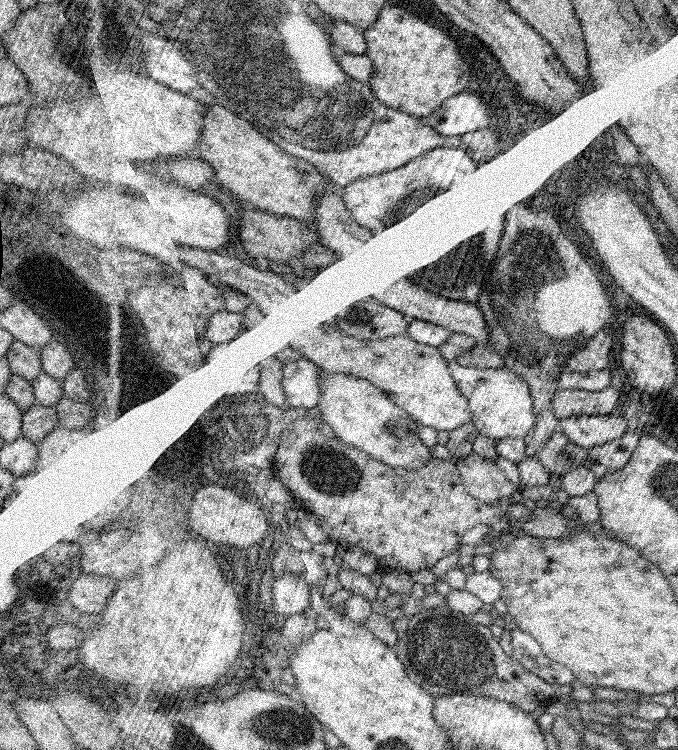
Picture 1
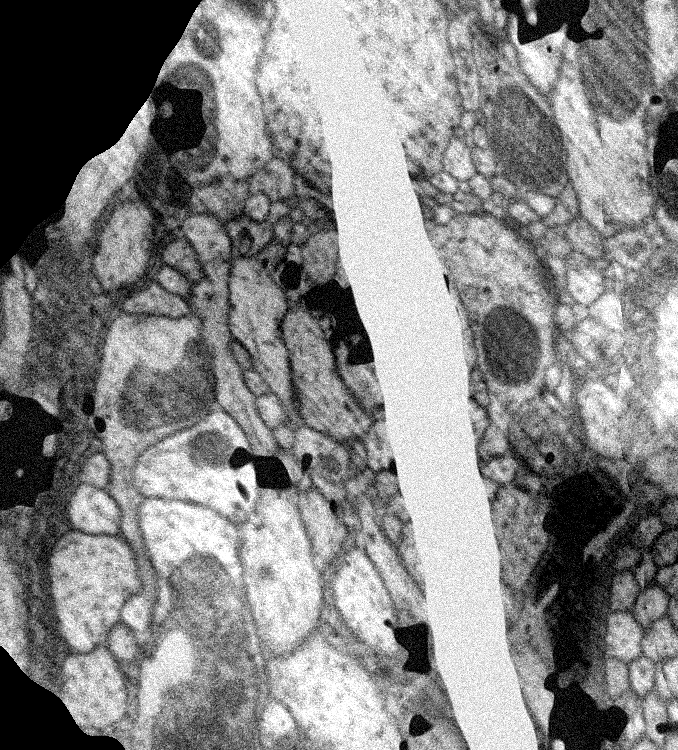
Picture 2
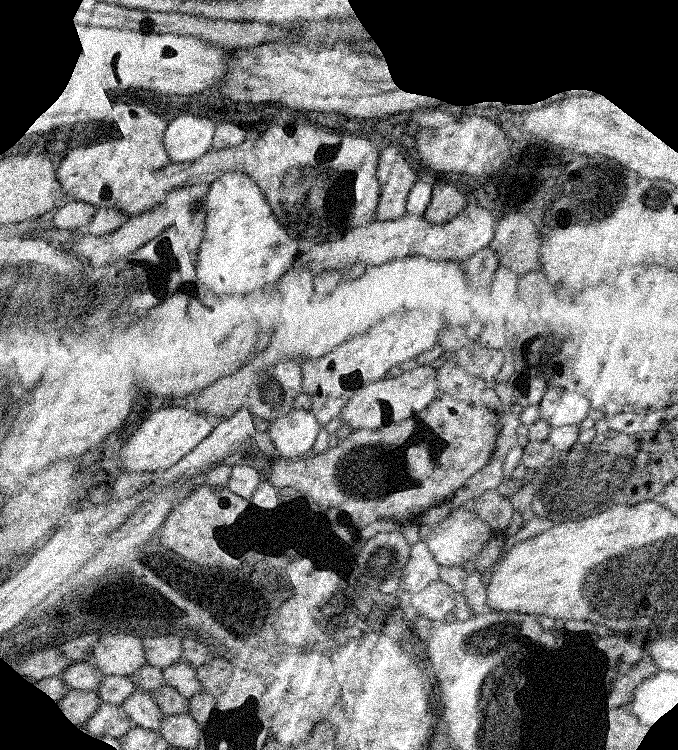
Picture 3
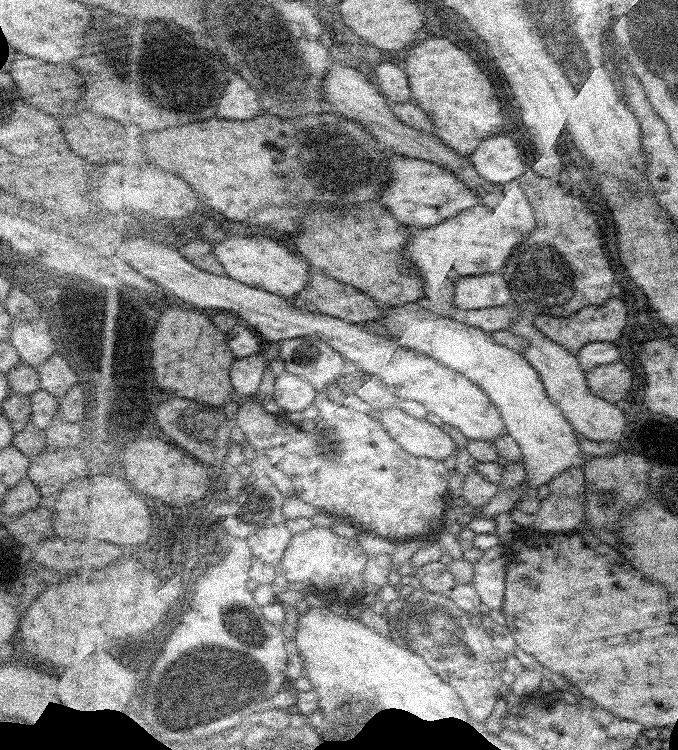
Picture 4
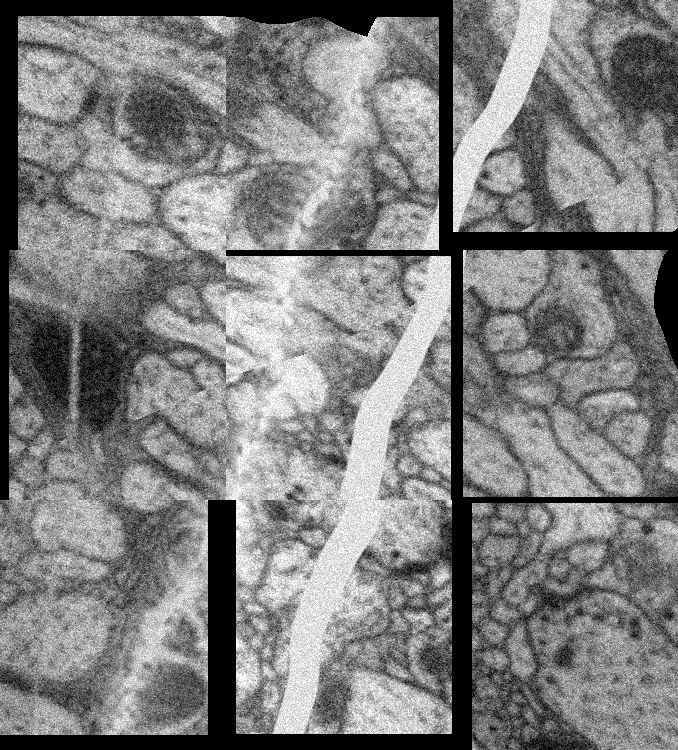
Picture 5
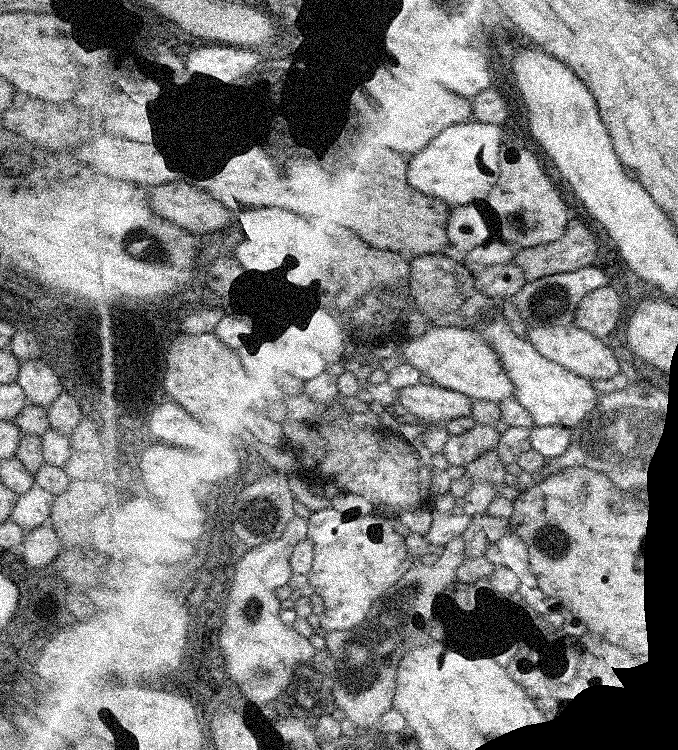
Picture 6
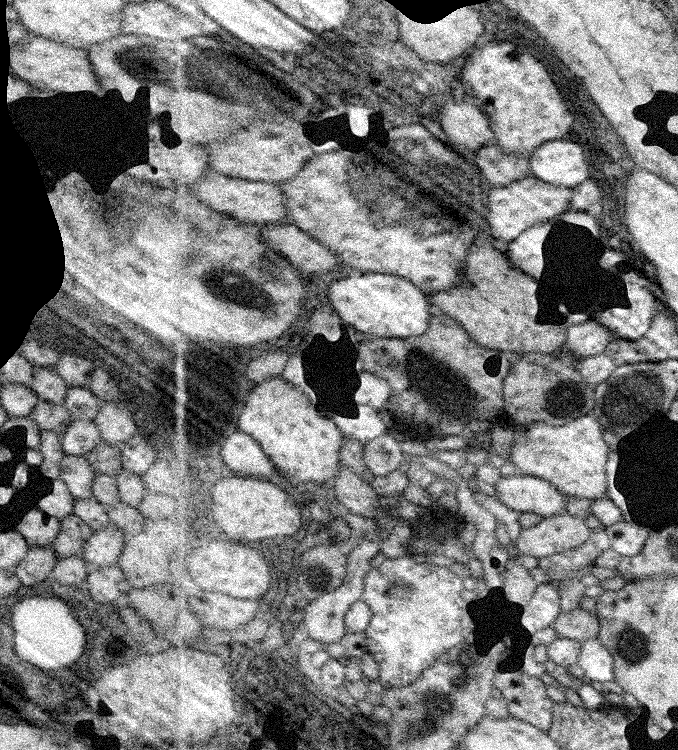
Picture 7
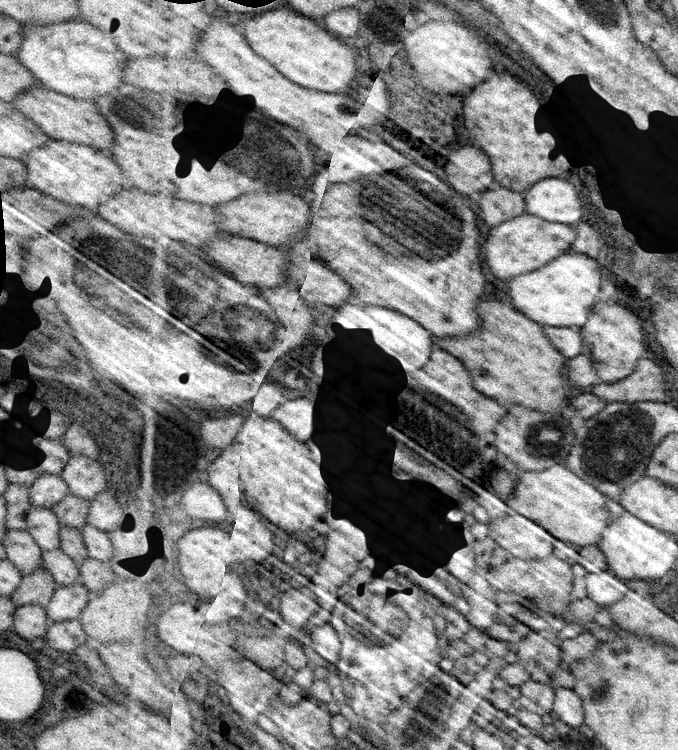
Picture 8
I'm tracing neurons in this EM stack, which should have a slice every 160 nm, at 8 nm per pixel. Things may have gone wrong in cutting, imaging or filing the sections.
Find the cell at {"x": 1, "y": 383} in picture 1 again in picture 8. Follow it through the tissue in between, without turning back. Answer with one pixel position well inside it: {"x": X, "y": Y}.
{"x": 42, "y": 524}

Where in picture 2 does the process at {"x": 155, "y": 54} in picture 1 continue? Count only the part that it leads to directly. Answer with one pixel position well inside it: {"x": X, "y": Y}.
{"x": 275, "y": 718}

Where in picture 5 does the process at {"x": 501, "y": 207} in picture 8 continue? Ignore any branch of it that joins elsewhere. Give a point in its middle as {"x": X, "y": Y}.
{"x": 389, "y": 165}

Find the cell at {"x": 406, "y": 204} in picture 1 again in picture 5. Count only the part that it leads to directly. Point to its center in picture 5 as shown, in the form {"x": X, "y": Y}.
{"x": 509, "y": 274}

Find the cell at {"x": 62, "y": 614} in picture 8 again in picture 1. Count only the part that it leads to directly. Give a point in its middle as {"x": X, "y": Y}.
{"x": 18, "y": 458}

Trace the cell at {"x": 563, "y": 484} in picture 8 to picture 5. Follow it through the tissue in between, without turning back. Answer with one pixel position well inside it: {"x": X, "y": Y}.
{"x": 480, "y": 453}

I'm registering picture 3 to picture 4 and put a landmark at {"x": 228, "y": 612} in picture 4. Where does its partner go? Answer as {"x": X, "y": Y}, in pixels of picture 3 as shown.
{"x": 463, "y": 643}

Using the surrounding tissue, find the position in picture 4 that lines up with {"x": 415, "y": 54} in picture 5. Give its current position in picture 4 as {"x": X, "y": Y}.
{"x": 450, "y": 18}

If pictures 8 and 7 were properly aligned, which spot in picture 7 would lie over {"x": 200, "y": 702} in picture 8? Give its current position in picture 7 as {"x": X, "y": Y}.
{"x": 237, "y": 683}

